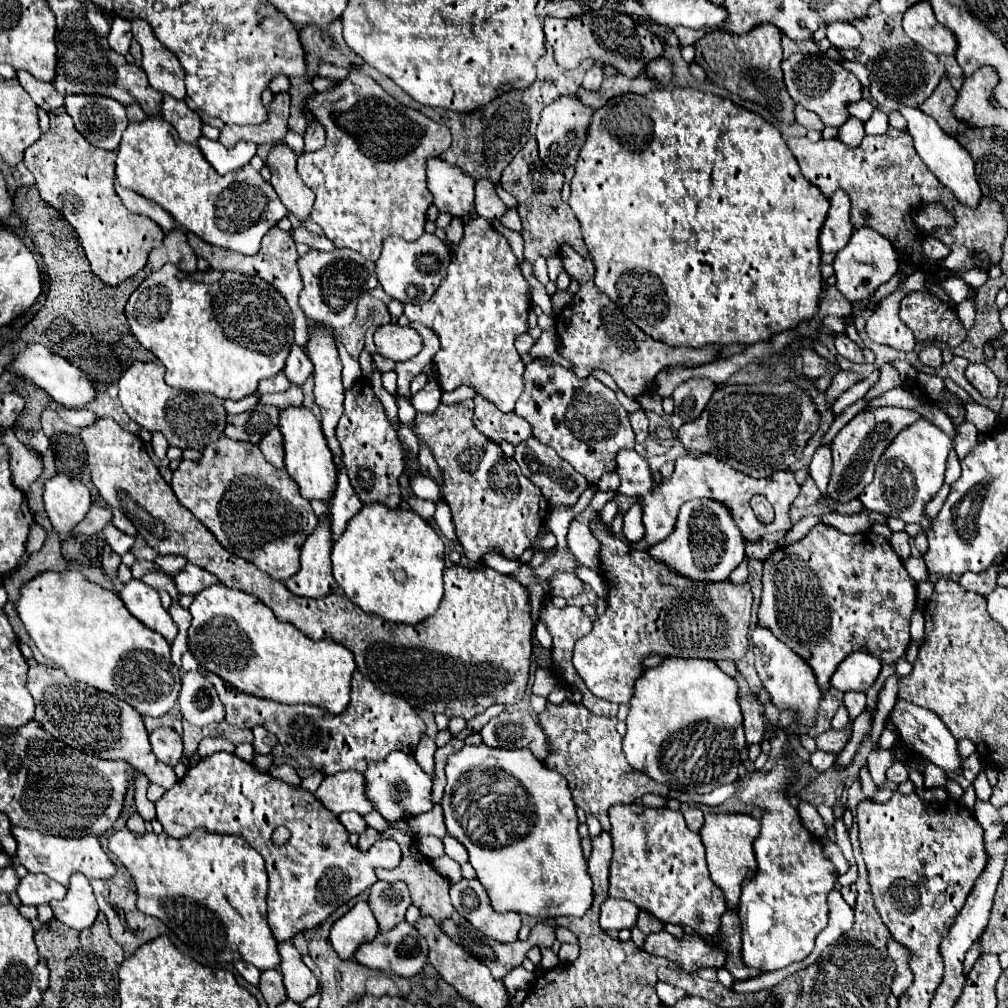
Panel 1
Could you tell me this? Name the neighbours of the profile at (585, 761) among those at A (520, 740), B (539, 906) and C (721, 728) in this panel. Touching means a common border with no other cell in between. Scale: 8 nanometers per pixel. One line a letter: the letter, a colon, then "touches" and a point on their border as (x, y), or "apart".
A: touches (546, 737)
B: touches (565, 780)
C: touches (640, 770)

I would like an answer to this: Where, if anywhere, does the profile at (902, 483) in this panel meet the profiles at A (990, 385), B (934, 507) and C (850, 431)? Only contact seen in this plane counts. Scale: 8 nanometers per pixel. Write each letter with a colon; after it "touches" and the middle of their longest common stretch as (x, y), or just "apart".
A: apart
B: touches (928, 502)
C: touches (883, 453)

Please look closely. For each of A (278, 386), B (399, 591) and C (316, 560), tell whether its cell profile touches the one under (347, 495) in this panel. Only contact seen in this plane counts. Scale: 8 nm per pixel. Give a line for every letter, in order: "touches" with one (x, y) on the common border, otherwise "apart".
A: apart
B: touches (347, 525)
C: touches (329, 532)

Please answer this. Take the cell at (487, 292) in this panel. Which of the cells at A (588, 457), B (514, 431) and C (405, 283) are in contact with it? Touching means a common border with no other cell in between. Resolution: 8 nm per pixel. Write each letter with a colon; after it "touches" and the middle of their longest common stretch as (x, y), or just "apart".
A: touches (522, 388)
B: touches (493, 403)
C: touches (439, 283)

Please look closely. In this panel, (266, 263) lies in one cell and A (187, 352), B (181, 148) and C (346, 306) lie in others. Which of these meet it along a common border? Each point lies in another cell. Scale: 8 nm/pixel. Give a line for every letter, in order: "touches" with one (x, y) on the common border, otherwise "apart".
A: touches (273, 286)
B: touches (231, 249)
C: touches (301, 290)

